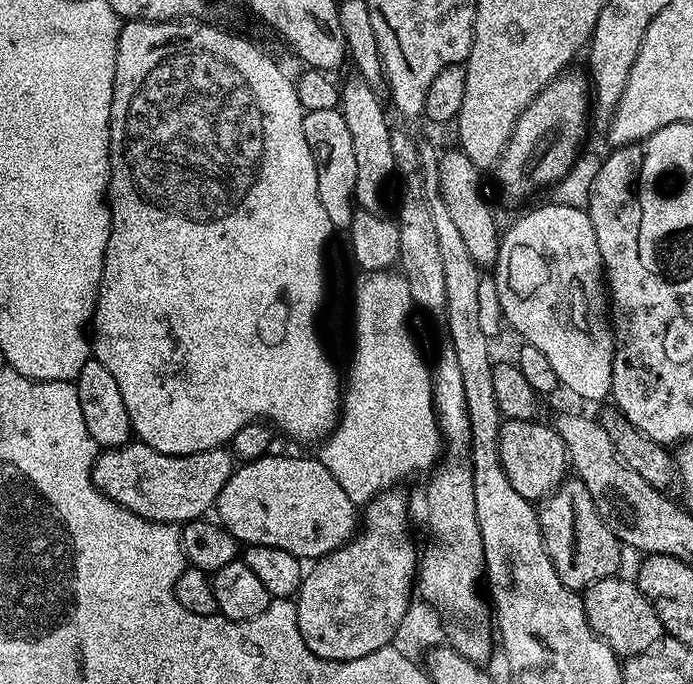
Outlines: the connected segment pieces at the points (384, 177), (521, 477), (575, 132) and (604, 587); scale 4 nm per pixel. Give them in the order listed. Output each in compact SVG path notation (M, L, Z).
M352 74L339 89L339 109L350 129L350 142L354 145L354 163L358 165L355 203L365 212L380 212L384 200L384 187L389 187L396 167L394 166L394 133L388 125L388 116L380 105L381 97L359 74Z
M536 418L505 419L500 425L498 438L500 461L503 462L503 469L511 480L511 486L522 497L533 502L555 491L557 485L563 483L567 477L570 468L567 450L555 427L551 423L539 424L539 422L540 420Z
M565 70L554 77L543 90L536 95L522 110L518 122L514 122L514 130L506 142L504 152L496 160L494 173L500 183L500 192L508 200L524 200L535 192L551 189L552 185L564 178L572 170L577 156L581 155L584 135L590 125L590 80L583 71Z
M619 575L607 576L595 580L591 586L583 589L582 599L584 613L594 630L608 643L617 657L627 658L634 654L642 654L646 646L654 646L664 635L664 627L660 624L654 606L649 602L631 579L620 580Z

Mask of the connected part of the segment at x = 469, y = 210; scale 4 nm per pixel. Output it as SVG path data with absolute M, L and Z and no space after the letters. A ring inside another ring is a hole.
M452 146L449 152L441 151L439 155L442 199L455 228L462 234L462 243L469 251L469 258L477 266L495 265L496 255L500 249L501 233L496 232L496 222L492 218L492 212L484 202L483 194L480 193L481 169L477 168L474 162L470 162L470 158L466 158L466 154L456 146Z

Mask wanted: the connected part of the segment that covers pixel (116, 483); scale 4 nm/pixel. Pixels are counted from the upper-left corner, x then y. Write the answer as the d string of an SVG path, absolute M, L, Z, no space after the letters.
M129 442L121 448L105 448L97 455L96 462L92 465L92 482L103 496L110 497L115 504L120 504L150 522L183 526L188 521L201 519L213 511L218 494L222 494L222 486L226 486L233 471L234 457L224 446L189 456L171 456L145 444Z

